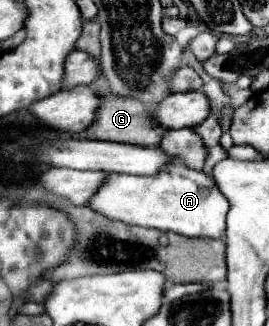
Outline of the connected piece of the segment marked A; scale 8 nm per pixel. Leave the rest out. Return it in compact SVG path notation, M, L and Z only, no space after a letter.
M169 165L157 177L145 175L107 175L97 193L87 203L89 209L103 217L125 221L127 225L173 231L185 237L221 239L225 233L225 215L229 201L203 171L193 171L185 165Z

